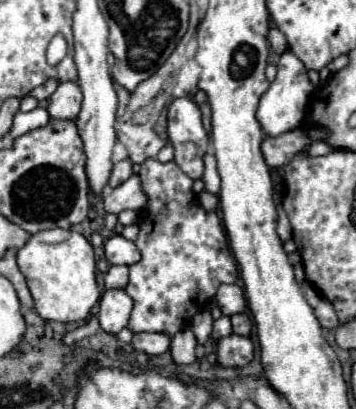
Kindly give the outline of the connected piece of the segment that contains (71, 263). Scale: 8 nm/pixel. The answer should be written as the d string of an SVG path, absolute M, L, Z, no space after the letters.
M70 229L34 233L26 247L18 249L16 261L34 297L34 309L38 315L42 315L42 319L74 323L90 317L100 299L100 287L96 283L94 249L80 233Z

